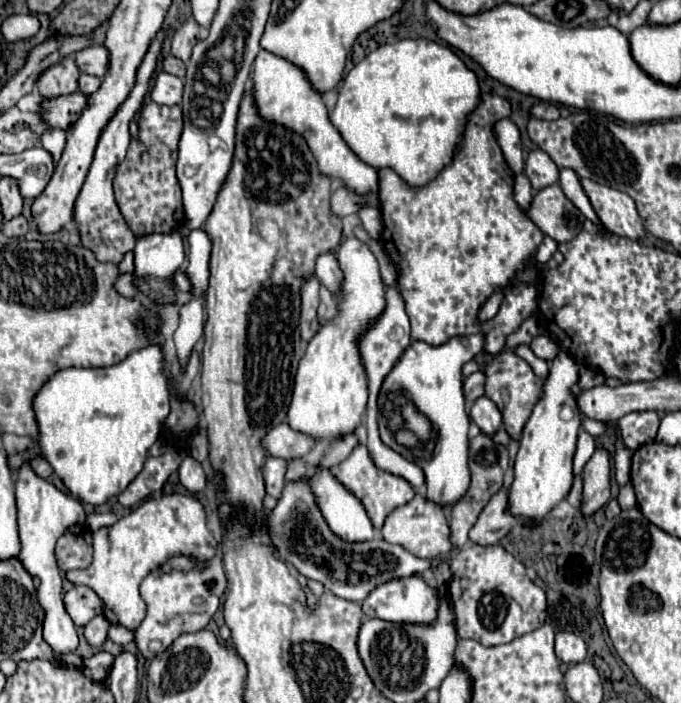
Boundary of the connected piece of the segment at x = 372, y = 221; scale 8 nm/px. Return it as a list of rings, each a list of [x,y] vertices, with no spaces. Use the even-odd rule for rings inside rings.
[[[365,205],[365,207],[361,207],[361,211],[357,215],[359,215],[361,223],[363,223],[363,229],[366,230],[371,238],[377,239],[383,228],[379,209],[371,207],[371,205]]]

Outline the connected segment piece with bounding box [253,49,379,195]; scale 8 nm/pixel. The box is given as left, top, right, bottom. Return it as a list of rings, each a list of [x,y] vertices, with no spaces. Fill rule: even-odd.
[[[261,49],[255,57],[253,69],[253,101],[257,103],[257,111],[261,111],[261,119],[269,119],[273,123],[281,123],[283,127],[289,127],[291,131],[297,131],[309,143],[321,175],[329,179],[341,179],[343,187],[349,187],[349,191],[357,191],[357,195],[371,195],[377,191],[377,171],[363,163],[347,147],[339,131],[329,121],[329,113],[323,105],[321,93],[309,85],[305,73],[299,67]]]

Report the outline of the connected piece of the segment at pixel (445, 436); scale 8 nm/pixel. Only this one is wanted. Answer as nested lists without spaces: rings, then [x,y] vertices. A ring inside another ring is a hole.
[[[481,333],[453,337],[443,345],[429,345],[425,341],[411,341],[393,371],[383,379],[379,391],[379,433],[381,441],[419,465],[425,473],[427,499],[449,509],[457,499],[465,497],[469,489],[469,415],[465,411],[461,367],[483,349]],[[421,413],[431,423],[431,435],[425,443],[419,441],[407,427],[407,417]]]

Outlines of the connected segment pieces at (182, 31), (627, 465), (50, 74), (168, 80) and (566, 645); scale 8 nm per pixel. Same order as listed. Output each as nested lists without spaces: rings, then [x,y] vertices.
[[[187,19],[187,21],[173,33],[171,55],[187,63],[193,45],[199,41],[199,31],[201,31],[201,27],[199,27],[193,19]]]
[[[617,441],[617,453],[615,453],[615,479],[623,487],[629,481],[629,469],[631,469],[631,455],[633,451],[623,445],[623,441]]]
[[[73,57],[63,59],[61,63],[49,67],[37,81],[37,89],[45,99],[55,99],[61,95],[75,93],[79,89],[77,85],[79,79],[79,69]]]
[[[159,73],[151,89],[151,99],[161,105],[179,105],[183,95],[183,81],[169,73]]]
[[[559,631],[555,635],[555,653],[563,663],[579,663],[587,657],[585,640],[573,631]]]

